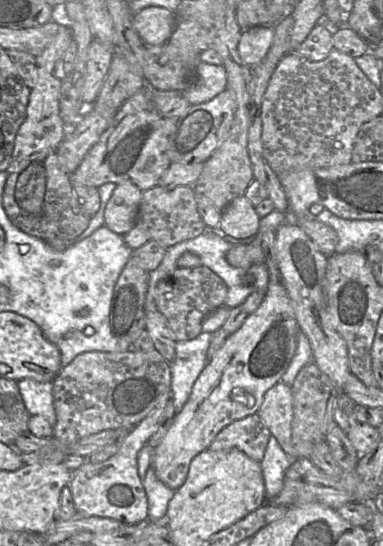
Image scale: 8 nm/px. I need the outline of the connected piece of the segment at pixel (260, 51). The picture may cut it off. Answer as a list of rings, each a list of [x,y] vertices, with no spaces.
[[[257,26],[243,31],[237,47],[243,63],[254,68],[263,62],[273,40],[274,29],[272,26]]]

